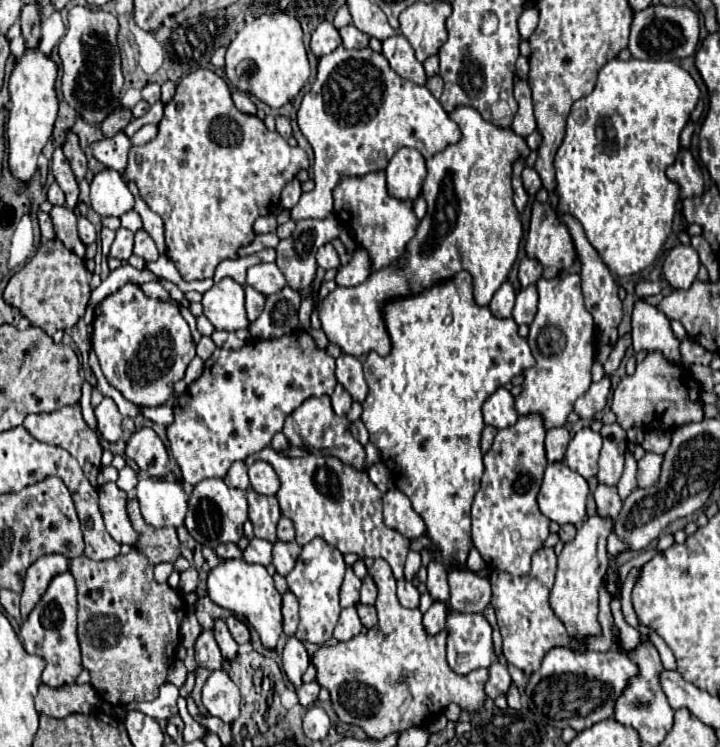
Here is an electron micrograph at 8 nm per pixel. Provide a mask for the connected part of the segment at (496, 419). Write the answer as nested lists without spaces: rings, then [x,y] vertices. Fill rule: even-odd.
[[[501,387],[483,403],[483,419],[495,429],[507,429],[517,423],[519,413],[513,405],[513,395]]]

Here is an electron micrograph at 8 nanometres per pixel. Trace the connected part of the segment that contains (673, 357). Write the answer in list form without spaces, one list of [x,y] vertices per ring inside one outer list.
[[[639,299],[631,313],[633,349],[635,351],[661,351],[669,361],[679,361],[679,341],[673,337],[669,319],[655,305]]]

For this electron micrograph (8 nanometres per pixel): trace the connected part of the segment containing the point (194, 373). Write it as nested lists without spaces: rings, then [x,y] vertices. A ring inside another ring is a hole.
[[[195,357],[189,367],[187,367],[187,373],[185,373],[185,381],[187,385],[191,385],[199,375],[201,375],[201,369],[203,369],[203,359],[201,357]]]

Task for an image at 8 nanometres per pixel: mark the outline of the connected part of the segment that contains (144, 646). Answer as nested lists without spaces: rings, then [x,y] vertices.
[[[133,547],[127,555],[117,555],[113,559],[105,559],[105,561],[91,561],[85,555],[71,559],[71,573],[75,575],[77,581],[77,599],[79,599],[79,645],[81,645],[81,653],[83,653],[83,667],[89,669],[91,673],[91,685],[97,689],[97,695],[111,703],[111,705],[127,705],[133,701],[153,701],[159,693],[159,687],[167,681],[167,671],[171,667],[171,663],[175,661],[175,649],[179,647],[181,639],[179,639],[179,627],[181,621],[185,617],[185,603],[183,603],[183,595],[179,591],[175,591],[173,587],[169,587],[167,583],[157,583],[153,579],[153,565],[147,561],[147,557]]]

